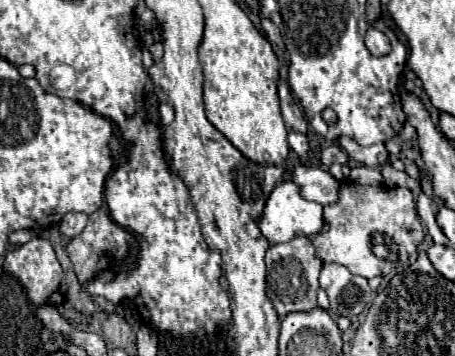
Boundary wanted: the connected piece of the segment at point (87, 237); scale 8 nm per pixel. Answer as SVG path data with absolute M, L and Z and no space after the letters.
M105 205L99 211L91 213L85 231L81 231L81 235L77 235L77 239L71 239L69 245L67 245L67 253L69 253L69 259L71 259L71 263L75 267L75 273L77 273L79 283L85 285L89 279L95 277L95 273L103 271L105 267L113 265L117 261L121 261L127 255L127 249L129 249L129 241L131 239L133 239L131 233L127 233L125 229L121 229L109 217L109 211L107 211Z

